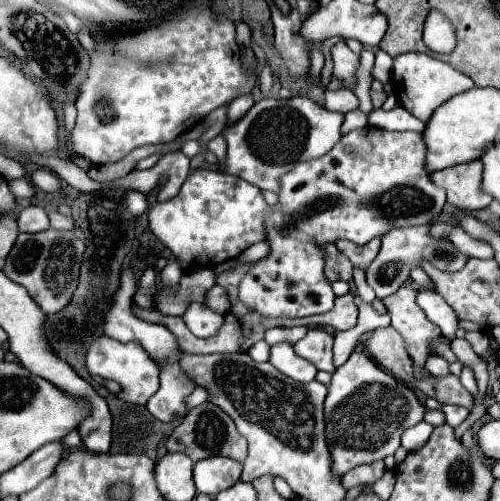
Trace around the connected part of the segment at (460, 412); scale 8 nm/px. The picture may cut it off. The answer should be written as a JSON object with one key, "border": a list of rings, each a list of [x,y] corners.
{"border":[[[442,406],[442,412],[446,416],[446,424],[452,428],[458,428],[468,416],[468,410],[462,406]]]}

